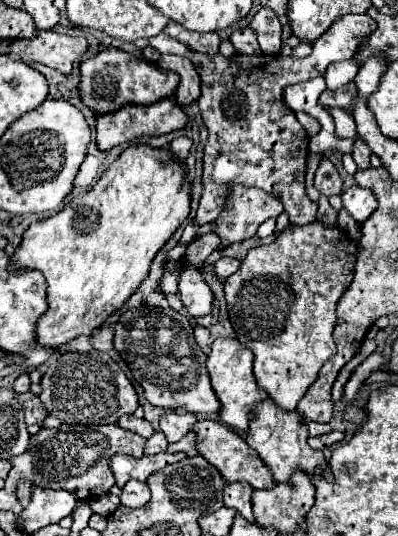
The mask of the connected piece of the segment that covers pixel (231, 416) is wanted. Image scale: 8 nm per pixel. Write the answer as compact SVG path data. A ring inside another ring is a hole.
M215 339L207 355L207 369L213 391L221 401L219 415L223 423L227 423L237 431L247 431L253 405L257 405L267 397L267 393L257 385L253 377L253 353L247 347L243 347L237 339Z

